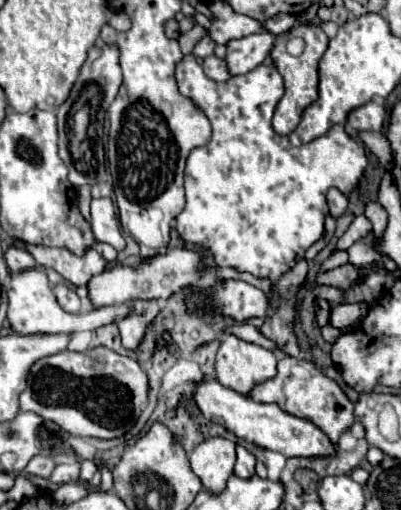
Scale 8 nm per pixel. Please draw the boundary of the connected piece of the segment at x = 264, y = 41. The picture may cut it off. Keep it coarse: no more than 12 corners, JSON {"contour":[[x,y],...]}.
{"contour":[[269,33],[231,39],[225,55],[229,73],[243,75],[263,63]]}

